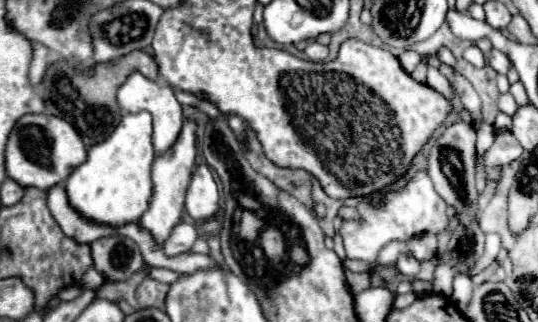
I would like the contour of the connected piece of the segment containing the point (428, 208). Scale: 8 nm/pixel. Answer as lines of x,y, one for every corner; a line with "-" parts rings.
419,170
401,190
387,192
379,204
373,204
369,200
359,202
359,206
357,206
359,220
345,220
339,230
343,244
345,244
347,258
361,260
361,256
377,256
381,246
385,246
393,240
403,242
403,240
409,240
423,232
431,232
431,234
447,232
451,218
447,216
445,208
447,208
447,204
431,186
429,174
425,170

